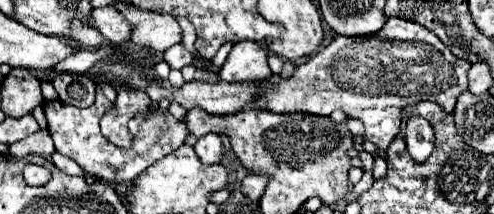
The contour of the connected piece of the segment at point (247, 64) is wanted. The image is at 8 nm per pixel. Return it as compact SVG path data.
M239 41L233 45L219 77L229 83L237 81L261 81L271 77L267 65L267 51L255 41Z

